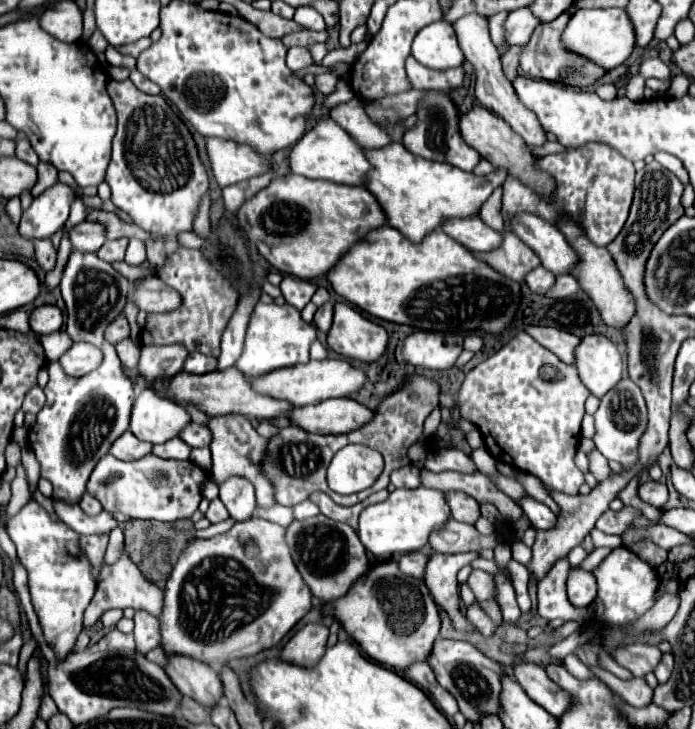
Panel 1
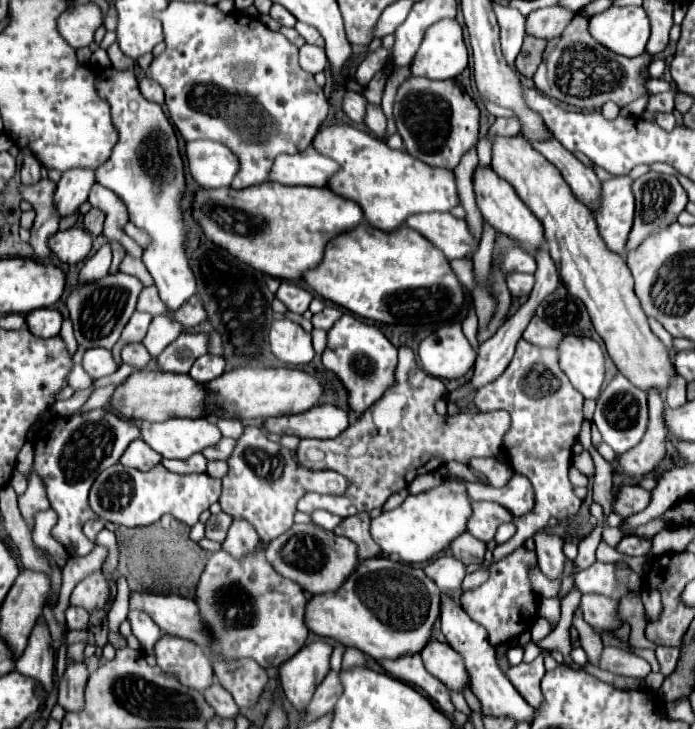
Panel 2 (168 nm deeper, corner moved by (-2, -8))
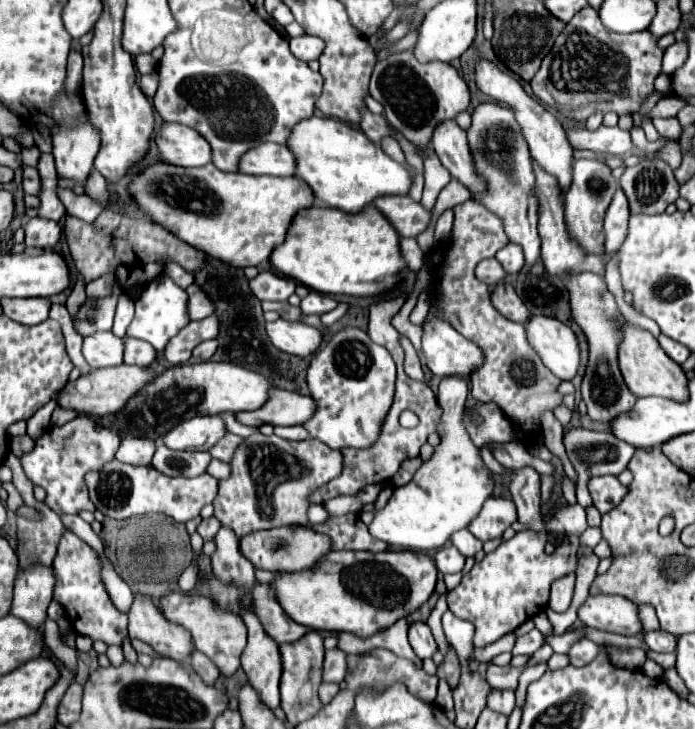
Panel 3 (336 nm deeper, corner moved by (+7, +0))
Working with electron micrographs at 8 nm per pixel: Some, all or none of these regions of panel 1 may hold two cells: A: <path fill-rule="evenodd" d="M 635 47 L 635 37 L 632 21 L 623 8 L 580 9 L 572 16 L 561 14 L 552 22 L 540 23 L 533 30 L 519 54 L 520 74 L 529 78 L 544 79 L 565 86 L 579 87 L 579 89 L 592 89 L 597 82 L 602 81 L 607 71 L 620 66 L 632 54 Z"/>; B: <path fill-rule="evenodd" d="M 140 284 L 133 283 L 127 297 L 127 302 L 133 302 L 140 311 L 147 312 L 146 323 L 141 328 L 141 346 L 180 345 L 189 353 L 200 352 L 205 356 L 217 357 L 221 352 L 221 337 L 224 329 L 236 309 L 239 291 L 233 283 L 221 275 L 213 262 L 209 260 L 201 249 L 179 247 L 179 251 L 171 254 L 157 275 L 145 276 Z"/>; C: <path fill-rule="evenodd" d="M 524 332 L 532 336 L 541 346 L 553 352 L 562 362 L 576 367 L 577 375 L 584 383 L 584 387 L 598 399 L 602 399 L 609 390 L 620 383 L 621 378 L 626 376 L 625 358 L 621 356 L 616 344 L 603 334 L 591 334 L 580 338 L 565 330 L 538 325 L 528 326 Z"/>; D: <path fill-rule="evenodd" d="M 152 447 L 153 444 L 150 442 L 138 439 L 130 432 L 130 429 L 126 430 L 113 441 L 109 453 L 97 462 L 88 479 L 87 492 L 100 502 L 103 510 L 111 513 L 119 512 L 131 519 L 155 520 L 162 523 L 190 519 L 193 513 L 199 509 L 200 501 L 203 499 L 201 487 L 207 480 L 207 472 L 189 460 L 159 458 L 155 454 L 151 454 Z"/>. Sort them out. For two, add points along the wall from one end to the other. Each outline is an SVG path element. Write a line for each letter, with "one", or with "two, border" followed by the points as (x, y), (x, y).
A: two, border (570, 16), (560, 34), (560, 45), (566, 51), (570, 51), (606, 71)
B: two, border (156, 276), (179, 294), (180, 302), (177, 307), (170, 311), (148, 313)
C: two, border (581, 338), (574, 350), (575, 366)
D: two, border (108, 453), (123, 460), (134, 460), (148, 452), (150, 453)

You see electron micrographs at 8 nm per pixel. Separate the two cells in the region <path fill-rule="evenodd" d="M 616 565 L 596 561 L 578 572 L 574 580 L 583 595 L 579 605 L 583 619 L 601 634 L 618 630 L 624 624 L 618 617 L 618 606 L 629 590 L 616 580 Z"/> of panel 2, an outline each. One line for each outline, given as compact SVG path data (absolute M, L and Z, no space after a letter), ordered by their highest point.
M594 562L590 567L576 574L575 586L584 594L600 594L620 601L628 592L628 587L616 580L616 563Z
M584 594L579 608L583 619L601 634L618 630L624 624L618 617L619 601L600 594Z

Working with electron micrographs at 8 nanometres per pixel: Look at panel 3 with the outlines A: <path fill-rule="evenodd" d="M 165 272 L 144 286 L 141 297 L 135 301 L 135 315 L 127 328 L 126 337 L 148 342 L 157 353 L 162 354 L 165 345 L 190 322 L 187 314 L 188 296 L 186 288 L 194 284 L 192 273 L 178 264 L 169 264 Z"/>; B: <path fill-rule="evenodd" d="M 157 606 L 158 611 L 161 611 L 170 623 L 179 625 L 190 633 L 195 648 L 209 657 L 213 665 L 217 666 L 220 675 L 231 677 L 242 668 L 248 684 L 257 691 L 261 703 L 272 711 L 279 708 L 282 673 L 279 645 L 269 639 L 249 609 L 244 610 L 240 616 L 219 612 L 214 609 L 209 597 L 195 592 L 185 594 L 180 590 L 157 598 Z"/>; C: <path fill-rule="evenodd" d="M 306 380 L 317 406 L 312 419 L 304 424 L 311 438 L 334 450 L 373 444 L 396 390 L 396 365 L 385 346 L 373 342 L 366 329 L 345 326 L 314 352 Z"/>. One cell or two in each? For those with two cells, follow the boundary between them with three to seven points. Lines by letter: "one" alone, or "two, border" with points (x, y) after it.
A: two, border (165, 271), (178, 285), (185, 289)
B: two, border (240, 616), (247, 630), (247, 640), (239, 659), (241, 667)
C: one

